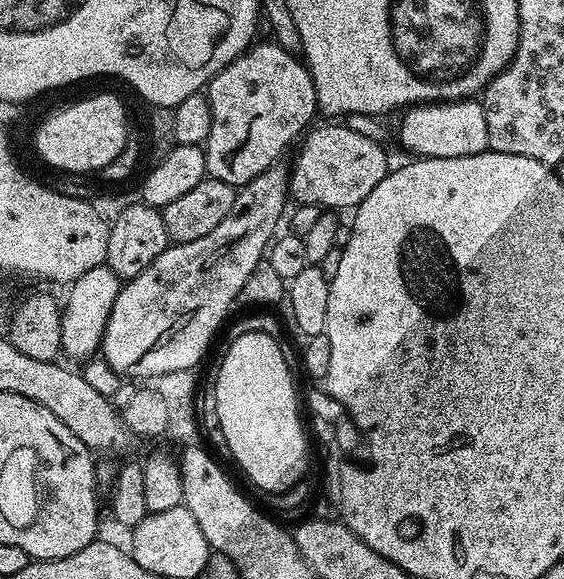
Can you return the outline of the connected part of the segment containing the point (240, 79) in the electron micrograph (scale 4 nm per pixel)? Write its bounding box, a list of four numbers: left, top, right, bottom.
[204,42,318,186]

